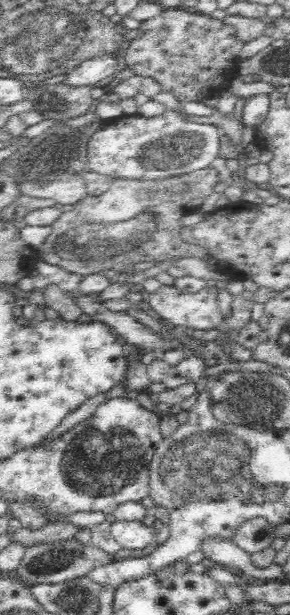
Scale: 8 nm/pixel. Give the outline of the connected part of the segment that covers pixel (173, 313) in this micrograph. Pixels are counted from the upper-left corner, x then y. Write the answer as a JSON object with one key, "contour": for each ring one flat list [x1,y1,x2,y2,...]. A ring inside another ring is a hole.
{"contour":[[163,284,145,296,148,307,159,313,161,321,207,331,217,328,223,320,217,305,217,289,215,285,205,286,197,293,183,294,174,285]]}

